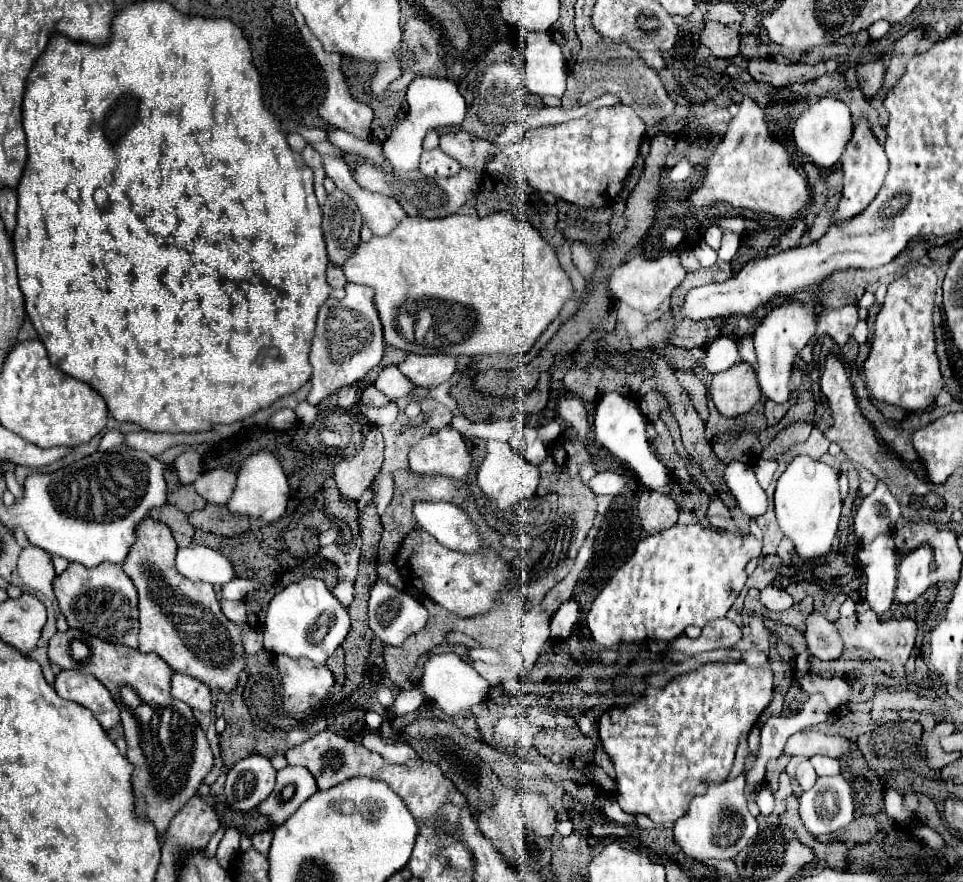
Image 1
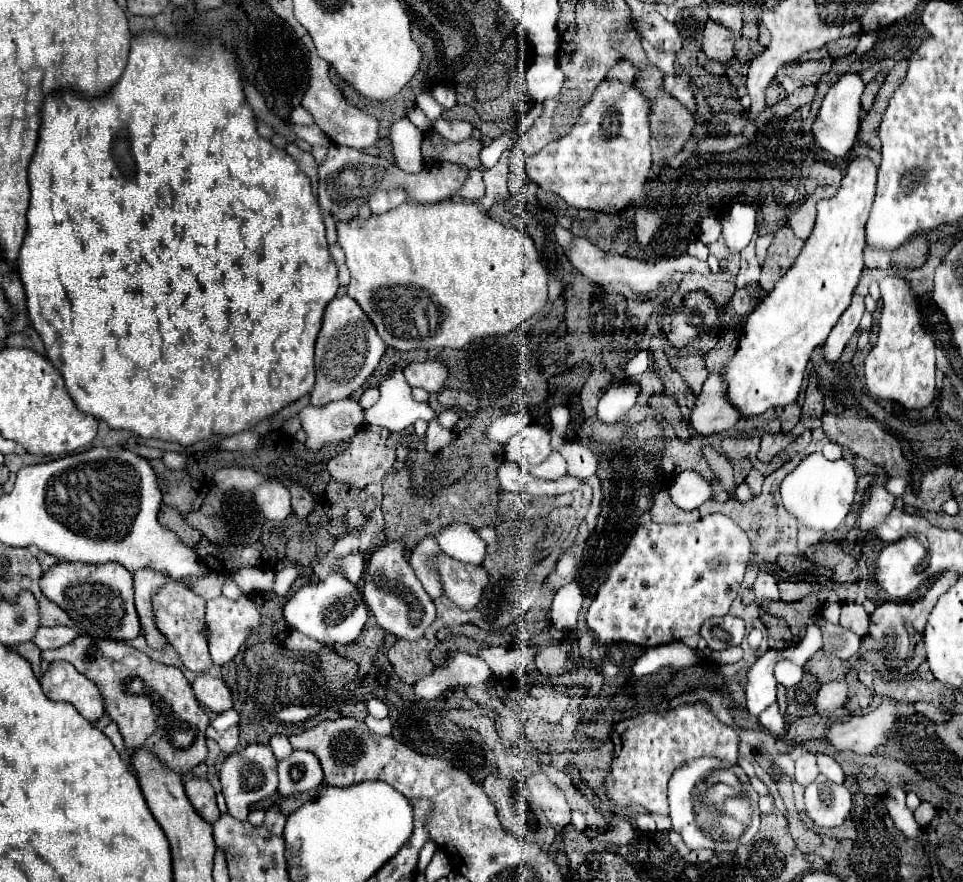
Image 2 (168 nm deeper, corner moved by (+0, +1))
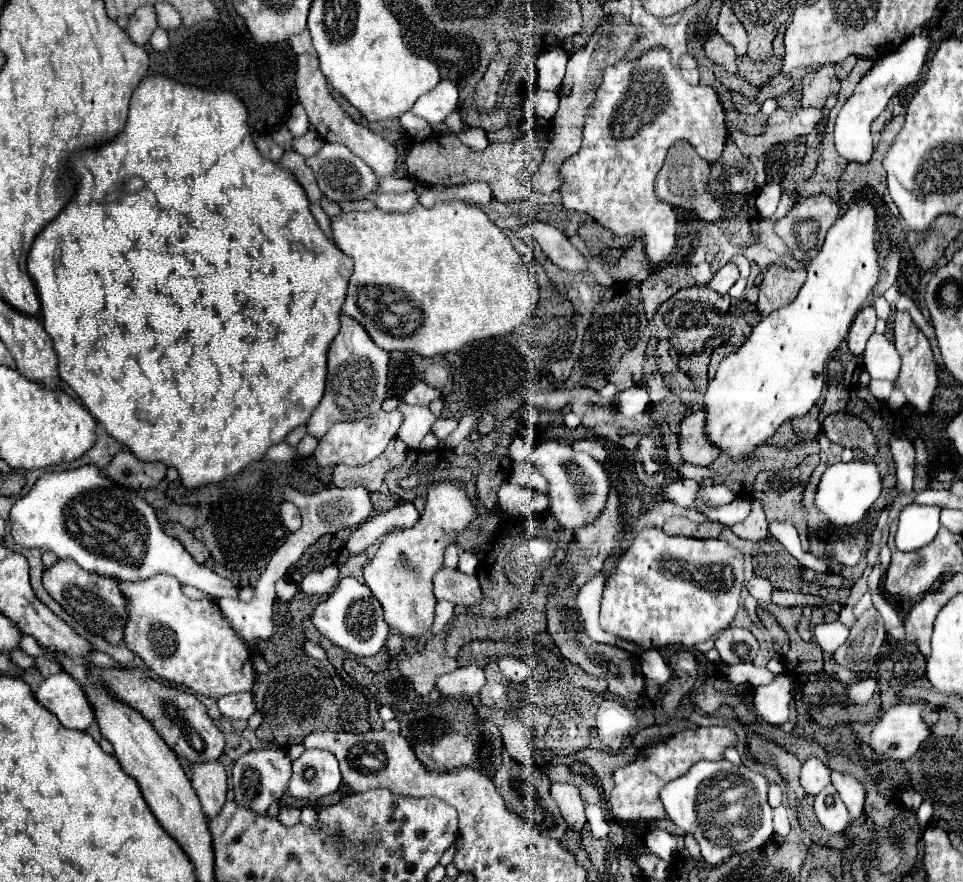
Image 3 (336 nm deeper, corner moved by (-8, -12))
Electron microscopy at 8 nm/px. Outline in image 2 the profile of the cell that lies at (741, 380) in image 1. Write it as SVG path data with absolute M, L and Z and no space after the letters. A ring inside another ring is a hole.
M711 373L703 383L701 393L695 399L695 407L689 417L693 433L709 437L713 433L727 433L741 419L735 407L725 399L725 383L719 373Z

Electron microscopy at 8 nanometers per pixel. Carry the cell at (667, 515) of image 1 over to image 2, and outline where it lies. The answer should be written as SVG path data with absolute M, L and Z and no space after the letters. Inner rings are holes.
M663 489L659 493L655 493L653 497L653 507L651 507L651 519L657 523L691 523L699 519L699 511L683 511L679 509L669 493Z

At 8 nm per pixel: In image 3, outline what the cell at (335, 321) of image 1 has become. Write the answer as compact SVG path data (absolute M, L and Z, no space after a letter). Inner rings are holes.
M341 314L341 330L331 342L327 364L329 368L325 396L307 422L307 432L315 438L325 436L327 428L337 420L359 420L377 414L387 392L385 384L389 370L389 354L377 344L373 344L365 328L357 320L349 320L347 314Z

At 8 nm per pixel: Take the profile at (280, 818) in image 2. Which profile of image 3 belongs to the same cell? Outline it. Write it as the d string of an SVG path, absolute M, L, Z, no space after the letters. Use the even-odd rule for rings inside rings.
M281 808L277 820L283 824L283 826L295 826L297 820L299 820L299 810L297 808Z

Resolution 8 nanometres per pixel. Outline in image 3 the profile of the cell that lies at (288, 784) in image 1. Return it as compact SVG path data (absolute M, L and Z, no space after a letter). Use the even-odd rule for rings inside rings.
M307 750L303 752L295 762L293 762L293 776L289 782L287 792L293 798L301 798L301 800L311 800L315 802L321 796L333 794L341 784L341 774L339 774L339 764L337 758L333 754L329 754L327 750Z

